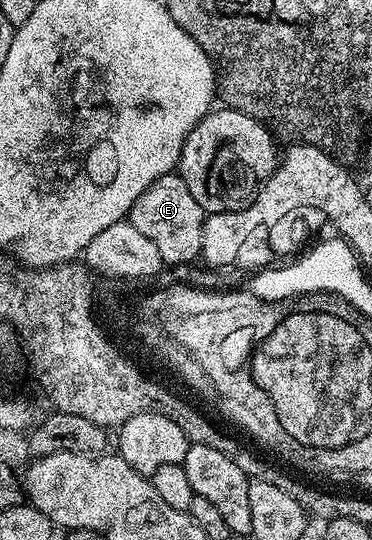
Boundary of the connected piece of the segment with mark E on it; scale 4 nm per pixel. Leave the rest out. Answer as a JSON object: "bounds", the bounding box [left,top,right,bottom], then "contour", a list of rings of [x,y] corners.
{"bounds":[127,174,206,266],"contour":[[[170,174],[143,190],[135,206],[131,206],[127,220],[135,226],[135,230],[140,230],[146,238],[155,242],[162,265],[172,266],[191,264],[200,257],[206,215],[199,202],[195,202],[191,190],[187,190],[187,181],[179,174]]]}

